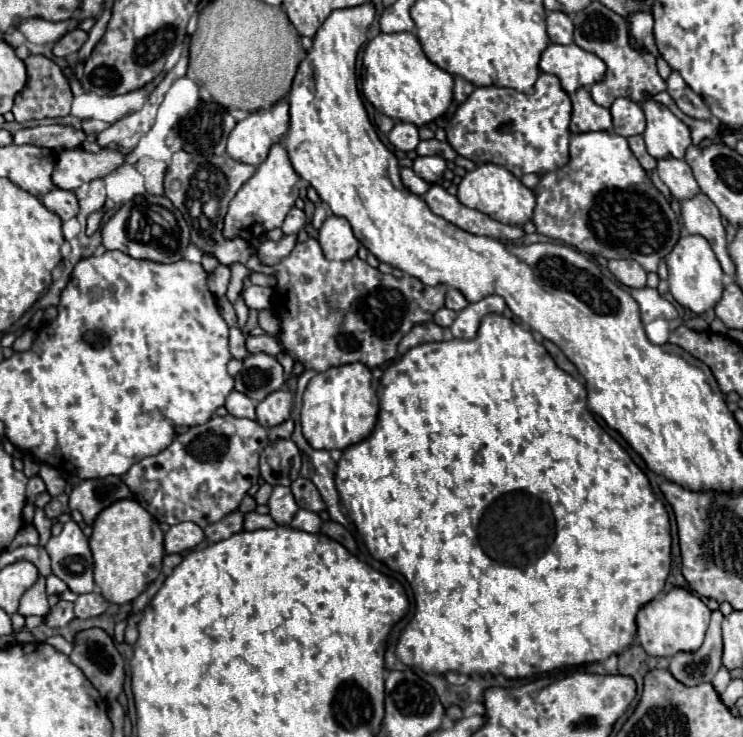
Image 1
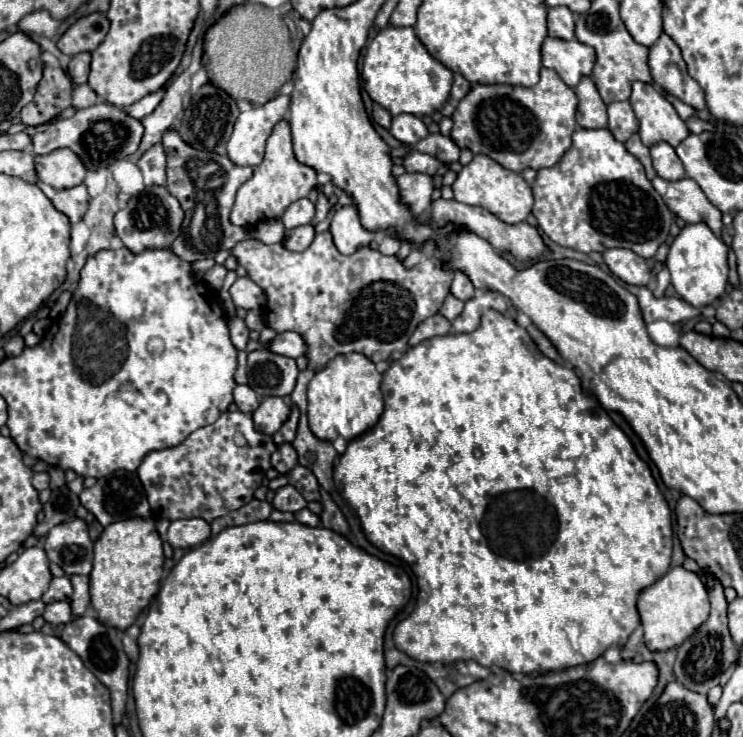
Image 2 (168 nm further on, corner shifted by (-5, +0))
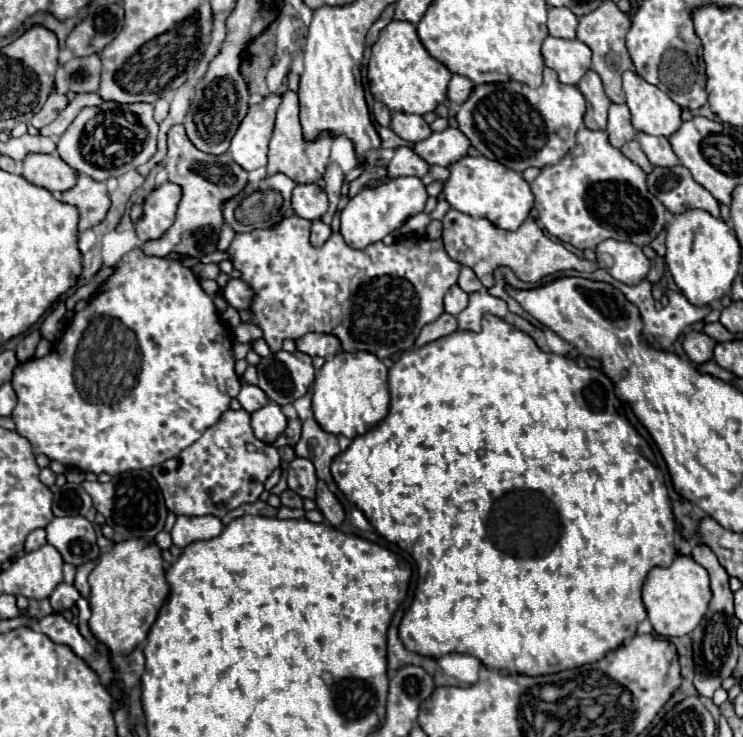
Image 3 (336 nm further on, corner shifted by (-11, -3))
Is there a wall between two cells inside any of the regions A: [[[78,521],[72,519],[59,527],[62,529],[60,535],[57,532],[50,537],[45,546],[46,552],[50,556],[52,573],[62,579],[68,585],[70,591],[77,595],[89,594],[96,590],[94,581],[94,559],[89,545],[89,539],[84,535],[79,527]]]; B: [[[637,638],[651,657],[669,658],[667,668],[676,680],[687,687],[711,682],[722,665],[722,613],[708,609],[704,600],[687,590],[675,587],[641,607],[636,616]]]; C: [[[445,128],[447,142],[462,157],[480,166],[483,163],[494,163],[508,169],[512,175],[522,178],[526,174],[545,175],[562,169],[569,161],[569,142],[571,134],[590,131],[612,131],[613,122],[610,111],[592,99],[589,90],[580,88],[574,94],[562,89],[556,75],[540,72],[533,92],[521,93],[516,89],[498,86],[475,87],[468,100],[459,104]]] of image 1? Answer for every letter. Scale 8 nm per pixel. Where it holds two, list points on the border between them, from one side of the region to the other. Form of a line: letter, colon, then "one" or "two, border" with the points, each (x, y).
A: one
B: two, border (711, 612), (700, 646), (693, 651), (678, 651), (669, 658)
C: two, border (570, 95), (571, 111), (568, 128), (571, 133)

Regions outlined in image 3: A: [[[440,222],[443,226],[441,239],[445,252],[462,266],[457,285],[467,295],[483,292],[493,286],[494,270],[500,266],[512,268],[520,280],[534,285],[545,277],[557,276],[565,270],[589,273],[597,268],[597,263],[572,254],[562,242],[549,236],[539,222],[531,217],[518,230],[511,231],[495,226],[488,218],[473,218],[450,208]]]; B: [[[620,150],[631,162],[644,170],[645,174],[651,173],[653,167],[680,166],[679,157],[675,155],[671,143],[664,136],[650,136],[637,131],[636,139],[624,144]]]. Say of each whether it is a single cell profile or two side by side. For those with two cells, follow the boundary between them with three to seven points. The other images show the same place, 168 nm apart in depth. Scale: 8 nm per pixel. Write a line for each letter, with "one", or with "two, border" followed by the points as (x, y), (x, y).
A: two, border (462, 267), (467, 266), (486, 289)
B: two, border (636, 138), (648, 161), (654, 166)

